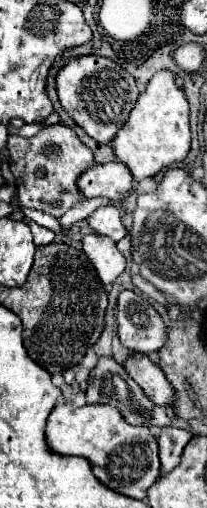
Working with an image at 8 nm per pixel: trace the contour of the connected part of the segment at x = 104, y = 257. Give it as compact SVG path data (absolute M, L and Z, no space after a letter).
M87 234L83 238L83 252L93 262L103 284L111 284L125 270L125 258L111 238Z

